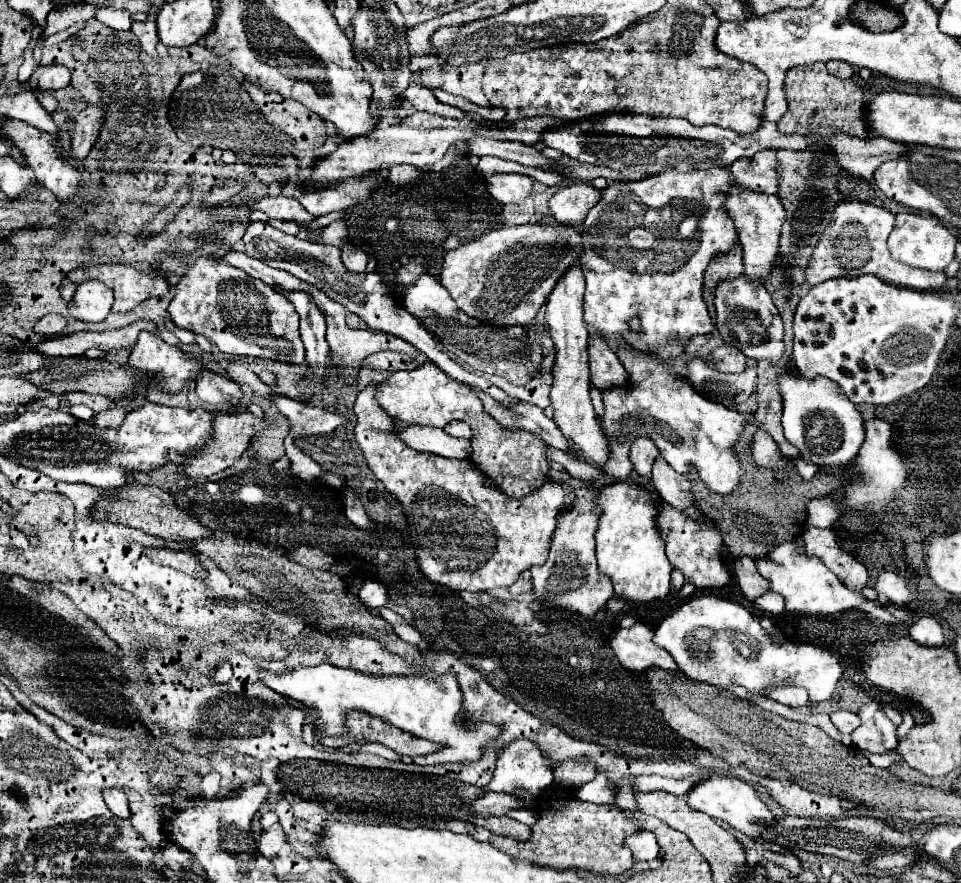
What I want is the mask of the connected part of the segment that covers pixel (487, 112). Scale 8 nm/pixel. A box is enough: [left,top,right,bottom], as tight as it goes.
[475,106,506,122]

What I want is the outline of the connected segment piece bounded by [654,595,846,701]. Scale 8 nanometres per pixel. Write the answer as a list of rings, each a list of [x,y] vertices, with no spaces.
[[[714,595],[694,597],[664,617],[656,627],[654,643],[664,647],[690,679],[702,679],[724,689],[736,683],[750,693],[762,693],[762,689],[780,685],[788,677],[798,687],[808,689],[812,701],[826,701],[846,673],[836,649],[804,643],[776,645],[764,635],[760,621],[746,607]]]

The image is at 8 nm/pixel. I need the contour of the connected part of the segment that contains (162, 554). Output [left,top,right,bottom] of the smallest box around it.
[146,549,206,577]

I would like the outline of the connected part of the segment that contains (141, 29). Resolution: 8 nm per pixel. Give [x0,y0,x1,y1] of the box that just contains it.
[132,7,158,59]

